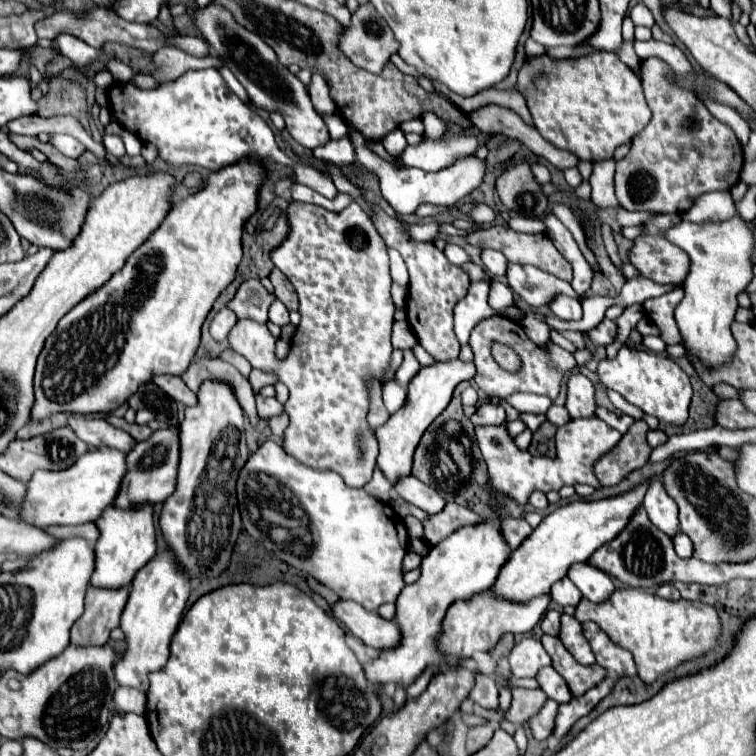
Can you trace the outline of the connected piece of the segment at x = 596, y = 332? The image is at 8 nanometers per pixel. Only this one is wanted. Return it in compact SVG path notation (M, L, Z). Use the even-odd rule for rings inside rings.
M603 319L595 329L589 331L589 339L595 345L609 345L615 337L617 337L617 325L615 321L609 321L609 319Z

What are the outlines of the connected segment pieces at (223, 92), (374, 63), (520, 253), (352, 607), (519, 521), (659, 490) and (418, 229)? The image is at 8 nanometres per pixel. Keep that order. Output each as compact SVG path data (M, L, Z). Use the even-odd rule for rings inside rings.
M207 69L207 71L187 71L173 83L163 83L157 89L137 89L131 83L123 83L117 89L107 89L109 95L109 109L111 115L119 121L121 127L127 131L139 135L141 141L155 143L159 149L159 157L169 161L171 165L197 165L209 171L219 171L225 165L231 165L239 159L245 159L249 155L257 155L259 159L273 157L276 162L289 166L293 169L295 180L313 190L317 191L328 199L333 199L338 193L333 180L325 174L309 165L305 165L281 150L273 137L271 127L265 123L265 119L249 109L223 81L221 73L217 69Z
M371 3L359 5L359 9L351 15L351 25L343 27L339 31L339 43L337 43L339 51L343 51L347 55L347 59L351 59L353 65L371 71L371 73L379 73L383 69L383 65L389 61L389 57L393 53L397 53L397 41L393 39L393 33L387 25L387 21L383 21L383 17L379 17L375 13L375 7Z
M491 225L489 229L481 229L481 231L475 231L475 233L469 233L465 237L465 241L473 247L481 247L481 249L495 249L495 251L501 251L507 261L511 263L517 263L517 265L533 265L533 267L539 267L551 275L557 275L559 279L565 279L565 281L571 281L573 273L571 273L571 265L565 261L565 257L555 249L555 245L549 241L547 235L527 235L527 233L517 233L509 227L501 227L501 225Z
M339 601L333 607L333 613L365 645L369 645L377 651L387 651L387 649L399 647L401 633L399 633L399 625L395 621L387 621L379 613L367 611L355 601Z
M507 517L501 521L501 533L511 549L517 549L521 541L531 535L531 531L531 525L523 517Z
M651 481L651 487L647 489L643 509L647 511L651 523L655 523L657 529L667 533L669 537L675 537L679 533L679 519L677 519L677 505L663 489L661 481Z
M432 221L426 224L407 224L406 230L411 238L416 241L432 241L439 233L439 223Z

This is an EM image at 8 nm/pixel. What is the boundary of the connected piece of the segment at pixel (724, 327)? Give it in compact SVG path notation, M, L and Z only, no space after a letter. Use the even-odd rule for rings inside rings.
M737 213L735 217L717 223L681 221L667 231L667 239L681 247L691 259L689 275L683 283L685 297L675 309L675 321L685 341L683 345L687 351L697 355L707 369L713 369L715 365L727 363L737 351L737 343L731 335L731 323L737 311L737 295L745 291L753 279L753 227Z

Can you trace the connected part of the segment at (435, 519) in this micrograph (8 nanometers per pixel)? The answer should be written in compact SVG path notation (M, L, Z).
M447 503L443 507L443 511L429 515L423 521L423 541L429 547L435 547L439 541L449 537L453 531L461 529L463 525L475 525L479 521L481 521L481 517L477 513L473 513L471 509L461 507L457 503Z

